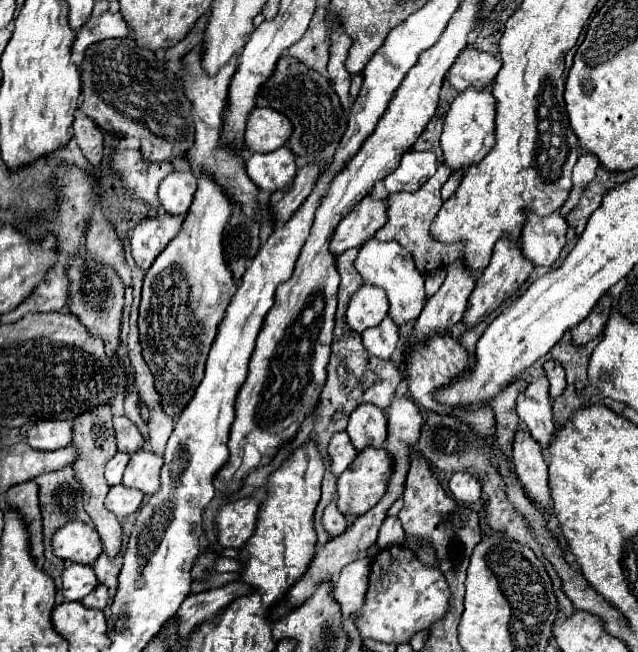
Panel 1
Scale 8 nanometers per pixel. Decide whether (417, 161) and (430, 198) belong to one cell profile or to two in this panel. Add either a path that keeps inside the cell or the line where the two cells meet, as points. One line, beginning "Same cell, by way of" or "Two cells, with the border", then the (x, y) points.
Two cells, with the border (390, 193), (416, 192), (435, 175), (440, 163)

